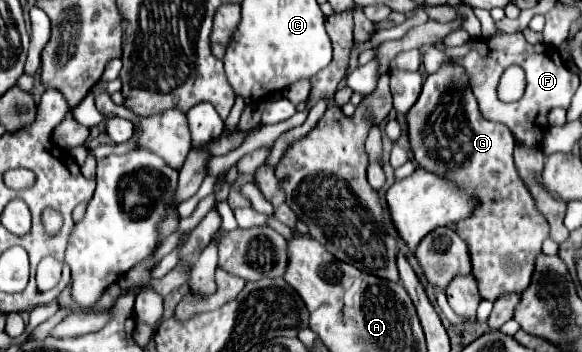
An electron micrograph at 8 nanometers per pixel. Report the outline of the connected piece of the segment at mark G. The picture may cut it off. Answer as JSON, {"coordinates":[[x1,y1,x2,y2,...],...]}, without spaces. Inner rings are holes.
{"coordinates":[[444,60,442,66,430,74,422,86,422,94,418,102,412,106,412,110,406,114,408,122,408,134,412,144,414,160,436,174,446,176,448,180,456,182,464,190,476,194,482,202,480,208,476,208,476,214,468,220,462,220,456,224,458,236,468,244,470,258,472,258,472,272,478,282,480,296,484,300,496,302,498,298,506,294,522,296,524,290,528,290,528,282,532,282,532,270,536,266,536,258,542,254,542,242,548,238,550,226,544,214,538,210,534,196,526,188,526,184,520,180,514,162,512,162,512,148,516,144,512,132,502,122,486,120,480,114,480,108,476,104,476,98,470,90,468,74,460,66,456,66,452,60],[448,90,456,104,448,102]]}

